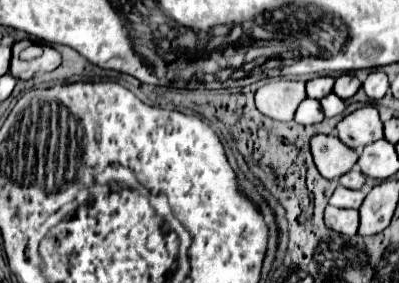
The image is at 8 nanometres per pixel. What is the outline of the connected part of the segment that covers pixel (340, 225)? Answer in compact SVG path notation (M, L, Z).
M327 205L325 209L325 225L341 235L357 235L359 227L359 211L357 209L337 209Z

